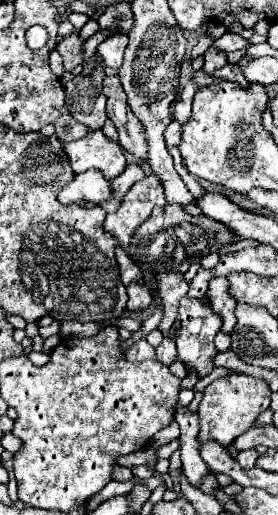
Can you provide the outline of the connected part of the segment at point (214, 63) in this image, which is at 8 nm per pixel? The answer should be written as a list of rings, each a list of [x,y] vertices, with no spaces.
[[[209,48],[207,52],[205,52],[205,64],[203,64],[203,70],[207,72],[207,74],[211,74],[213,70],[217,70],[217,68],[223,68],[223,66],[227,66],[227,56],[225,56],[225,52],[221,52],[221,50],[217,50],[217,48]]]

